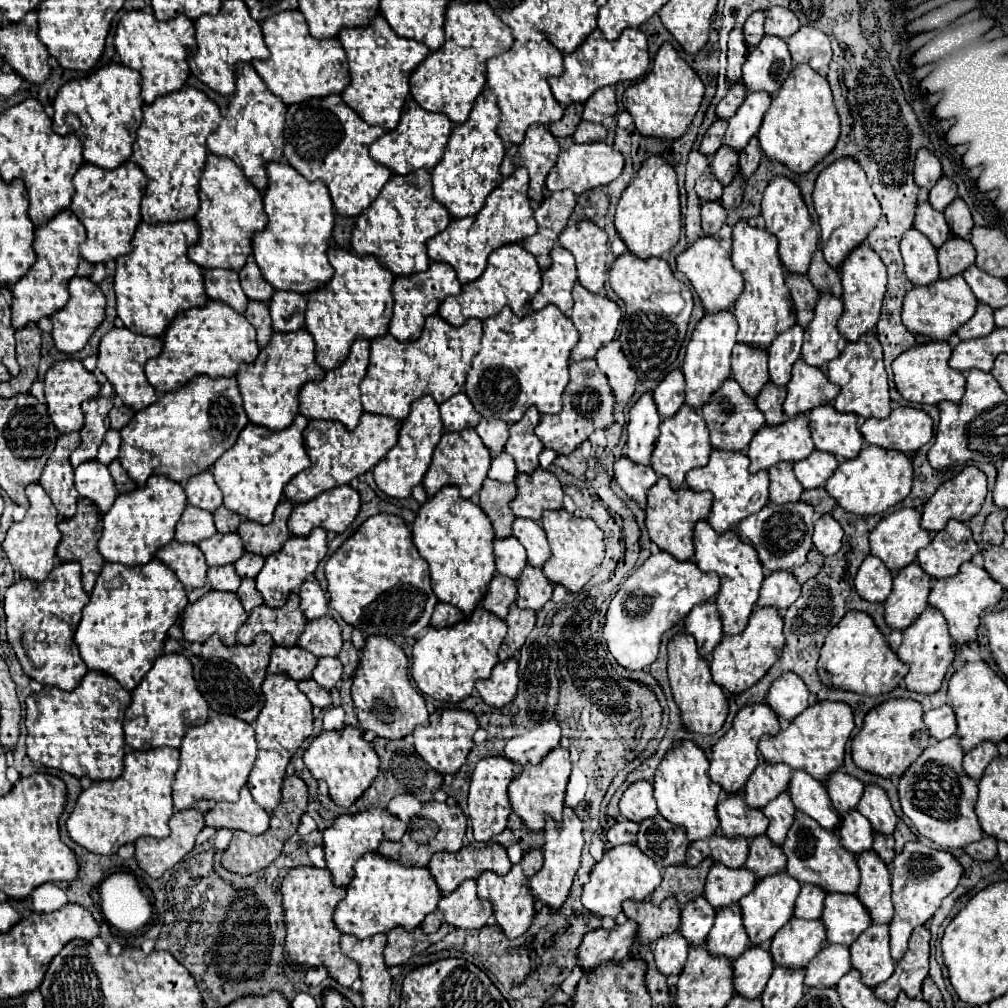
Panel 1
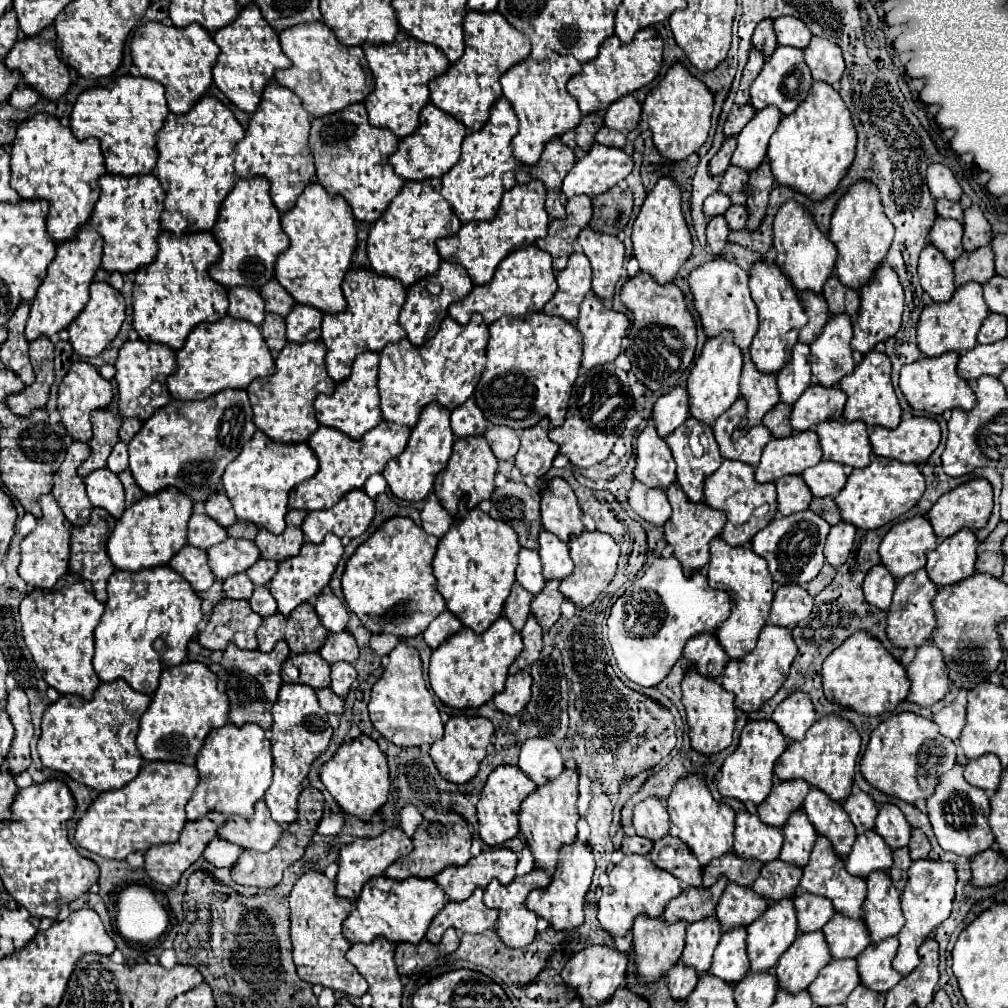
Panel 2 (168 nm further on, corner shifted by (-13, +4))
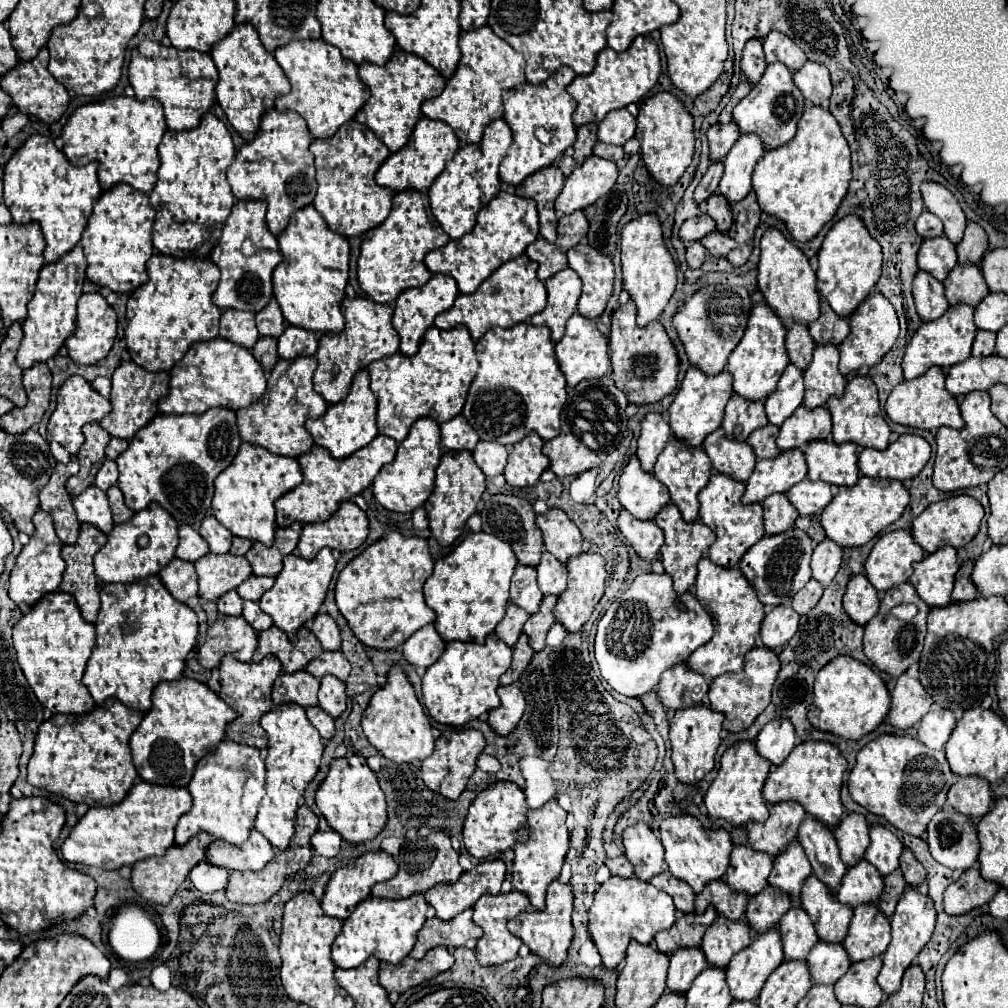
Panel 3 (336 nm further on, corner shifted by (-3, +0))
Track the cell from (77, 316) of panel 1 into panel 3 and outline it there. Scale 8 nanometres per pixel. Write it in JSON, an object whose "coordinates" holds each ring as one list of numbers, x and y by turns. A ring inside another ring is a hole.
{"coordinates":[[82,294,78,300,76,332,66,340,68,354,78,364,104,360,116,338,116,312,98,294]]}

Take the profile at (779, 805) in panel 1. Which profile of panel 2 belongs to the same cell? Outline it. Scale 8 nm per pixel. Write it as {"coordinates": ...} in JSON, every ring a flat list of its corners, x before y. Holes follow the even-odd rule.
{"coordinates":[[802,808,794,810,790,814,790,818,786,820,786,824,782,828,782,834,784,834,784,846,782,846,780,858,784,862,804,866,812,852,812,844,816,840,816,830,814,830,812,822,808,820,806,812,802,812]]}

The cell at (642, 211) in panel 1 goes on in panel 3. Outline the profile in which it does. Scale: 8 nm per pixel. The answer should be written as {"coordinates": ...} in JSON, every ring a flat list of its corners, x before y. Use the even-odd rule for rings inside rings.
{"coordinates":[[642,214,630,220,620,234,620,258,622,258,622,276,624,290,630,294,636,304,636,322,640,328,658,320,664,306,668,304,676,288,676,266,670,252,664,246,662,228,654,214]]}

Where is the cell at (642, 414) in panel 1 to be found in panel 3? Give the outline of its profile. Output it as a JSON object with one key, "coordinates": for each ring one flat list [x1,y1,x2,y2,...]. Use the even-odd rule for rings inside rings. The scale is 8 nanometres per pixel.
{"coordinates":[[632,456,620,476,618,500,634,518,654,520,654,516,670,502,670,494,658,484,654,474,642,472,638,458]]}

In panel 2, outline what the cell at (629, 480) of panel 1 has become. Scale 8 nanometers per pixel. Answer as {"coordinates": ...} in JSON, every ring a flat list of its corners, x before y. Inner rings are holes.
{"coordinates":[[634,480,632,488,628,490,628,502,640,518,644,518,656,526,662,526,672,512,664,488,660,488,660,486,648,488,646,484,642,484,638,480]]}

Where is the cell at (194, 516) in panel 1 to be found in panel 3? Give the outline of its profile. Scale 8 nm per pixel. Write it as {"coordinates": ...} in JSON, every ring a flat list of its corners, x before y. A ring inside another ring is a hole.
{"coordinates":[[180,526,178,534,180,534,180,544,176,548,176,558,184,562,196,562,208,554,208,544,202,540,202,536,194,528]]}

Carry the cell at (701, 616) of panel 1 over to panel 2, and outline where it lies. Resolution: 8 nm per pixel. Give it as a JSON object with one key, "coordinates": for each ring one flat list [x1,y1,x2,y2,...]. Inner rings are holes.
{"coordinates":[[700,632,694,638,688,640,688,644,684,646,684,658,688,660,688,664,694,664,698,668,700,674,704,676,720,676,724,666,728,664,728,654,724,652,724,648,720,648,720,640,714,632]]}

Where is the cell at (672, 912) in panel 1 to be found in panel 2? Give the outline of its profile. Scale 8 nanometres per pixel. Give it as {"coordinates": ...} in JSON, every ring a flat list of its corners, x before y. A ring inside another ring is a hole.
{"coordinates":[[646,914,636,916,632,934,634,934,634,956,636,956,636,966,638,966,636,972,638,972,640,982,658,980,664,972,668,972,670,966,674,966,678,962,678,958,682,956,682,950,684,950,686,928,688,928,686,920,678,920,674,924,668,924,662,918,650,918]]}

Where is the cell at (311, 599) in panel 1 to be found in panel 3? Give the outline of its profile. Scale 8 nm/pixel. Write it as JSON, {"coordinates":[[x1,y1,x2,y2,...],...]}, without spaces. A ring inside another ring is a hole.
{"coordinates":[[318,614,312,622,312,634,318,638,320,646,324,650,340,650,342,638,340,638,340,628,334,624,334,618,328,614]]}

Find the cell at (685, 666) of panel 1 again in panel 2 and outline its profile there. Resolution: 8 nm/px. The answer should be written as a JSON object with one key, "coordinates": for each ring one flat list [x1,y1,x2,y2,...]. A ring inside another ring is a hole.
{"coordinates":[[690,666,682,678,682,704,686,708,690,742,694,750,702,754,716,754,732,744,732,732,736,724,734,696,732,692,724,690,724,686,716,678,700,676,700,672,694,666]]}

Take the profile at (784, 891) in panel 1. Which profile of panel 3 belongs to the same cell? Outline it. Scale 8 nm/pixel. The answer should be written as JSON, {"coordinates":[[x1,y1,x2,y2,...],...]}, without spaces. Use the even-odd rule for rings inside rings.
{"coordinates":[[776,928,756,936,756,940,738,952,726,968,726,984,734,1000,756,1000,764,982,784,960,782,940]]}

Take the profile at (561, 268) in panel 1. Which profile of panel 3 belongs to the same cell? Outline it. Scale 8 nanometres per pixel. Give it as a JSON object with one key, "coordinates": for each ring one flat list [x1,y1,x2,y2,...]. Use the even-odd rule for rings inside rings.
{"coordinates":[[564,268,562,272,548,278,544,284,548,292,548,304,540,314,532,316,530,324,550,328,552,342,558,342,564,336,564,326,568,318,576,312,582,280,572,268]]}

